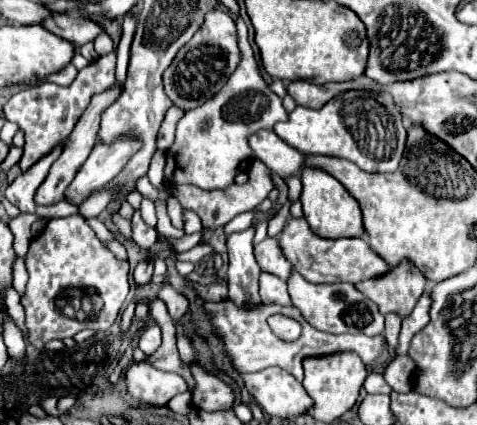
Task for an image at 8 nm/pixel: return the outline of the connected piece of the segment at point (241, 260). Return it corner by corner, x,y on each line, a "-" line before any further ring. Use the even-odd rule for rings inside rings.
255,227
227,235
229,251
229,299
239,305
259,305
259,267
253,257
253,237

